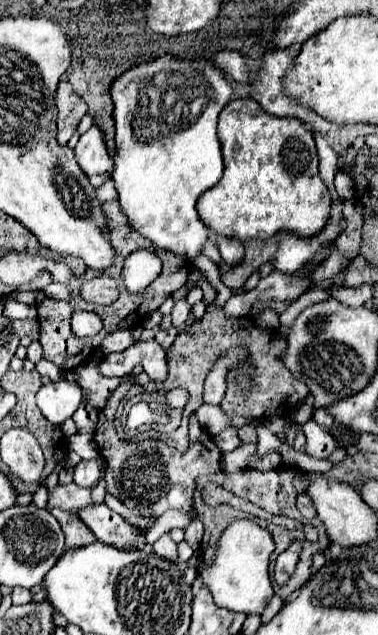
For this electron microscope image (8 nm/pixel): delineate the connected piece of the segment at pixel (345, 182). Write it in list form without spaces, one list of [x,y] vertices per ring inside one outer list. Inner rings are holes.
[[[339,169],[337,175],[335,175],[335,189],[339,193],[341,199],[351,199],[355,197],[355,183],[353,183],[353,177],[345,171],[345,169]]]

